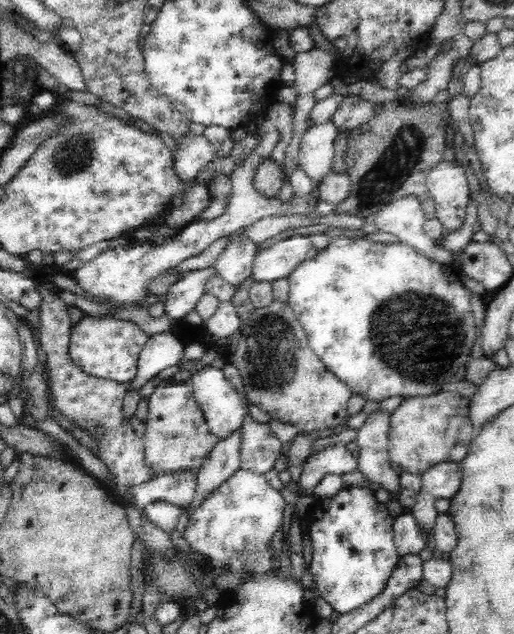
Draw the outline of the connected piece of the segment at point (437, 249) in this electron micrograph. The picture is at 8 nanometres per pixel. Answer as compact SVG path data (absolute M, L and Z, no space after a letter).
M415 196L390 201L372 216L379 230L397 236L401 243L410 245L417 253L433 258L433 261L453 264L453 252L445 250L440 242L431 239L423 230L428 217Z

